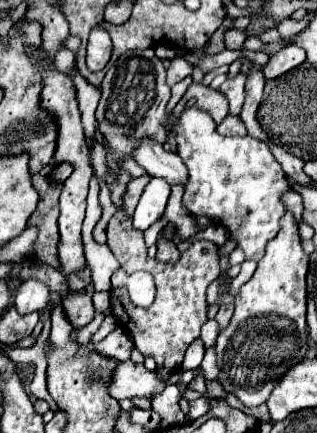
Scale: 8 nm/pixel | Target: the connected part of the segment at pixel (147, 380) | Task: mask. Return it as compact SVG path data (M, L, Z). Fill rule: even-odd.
M128 359L116 365L108 393L116 401L132 397L156 397L166 385L177 384L180 379L180 375L174 373L168 383L160 381L154 371L148 371L142 363L134 363Z

